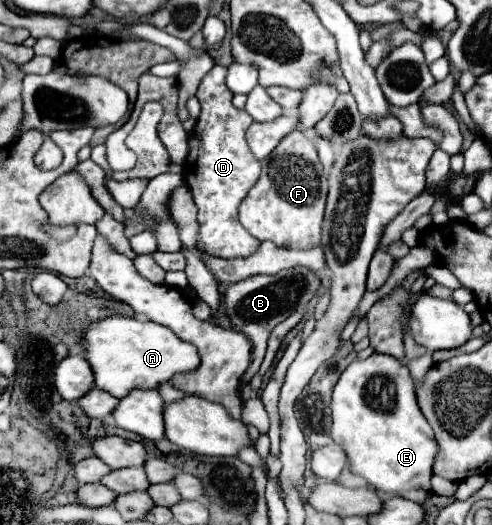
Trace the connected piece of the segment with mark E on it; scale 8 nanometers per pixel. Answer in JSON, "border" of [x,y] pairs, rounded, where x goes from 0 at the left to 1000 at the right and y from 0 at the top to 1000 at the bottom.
{"border":[[[756,672],[748,684],[724,684],[707,703],[699,703],[675,752],[675,836],[703,859],[711,897],[740,909],[756,931],[789,943],[813,943],[854,962],[882,943],[874,912],[878,886],[890,867],[890,844],[878,813],[850,779],[841,726],[817,688],[793,676]]]}

